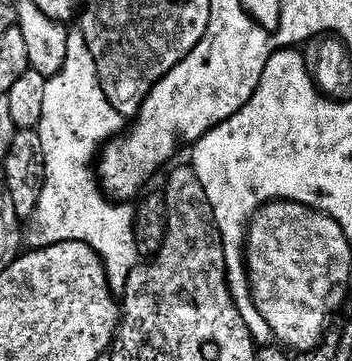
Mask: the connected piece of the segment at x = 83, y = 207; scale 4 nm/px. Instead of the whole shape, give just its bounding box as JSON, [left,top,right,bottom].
[25,31,140,294]

